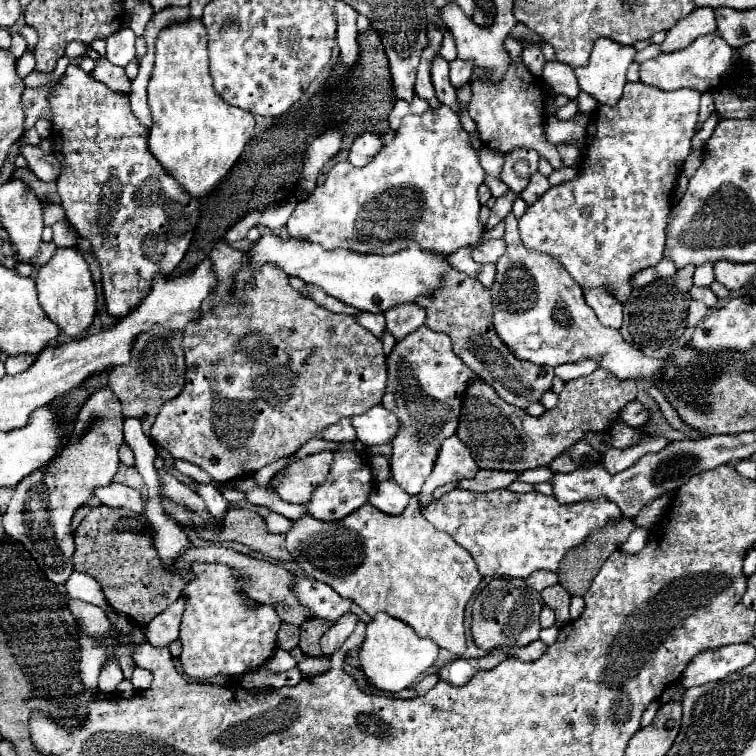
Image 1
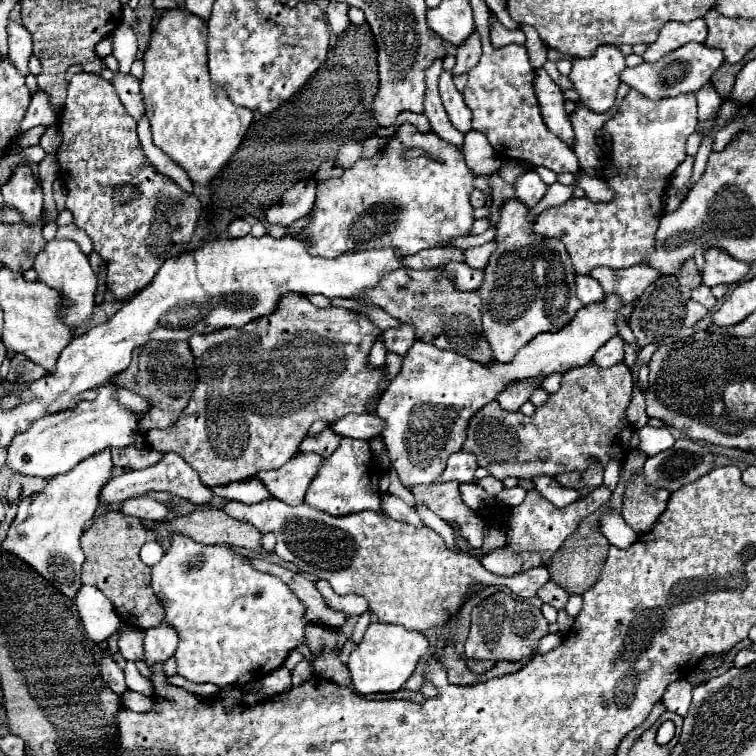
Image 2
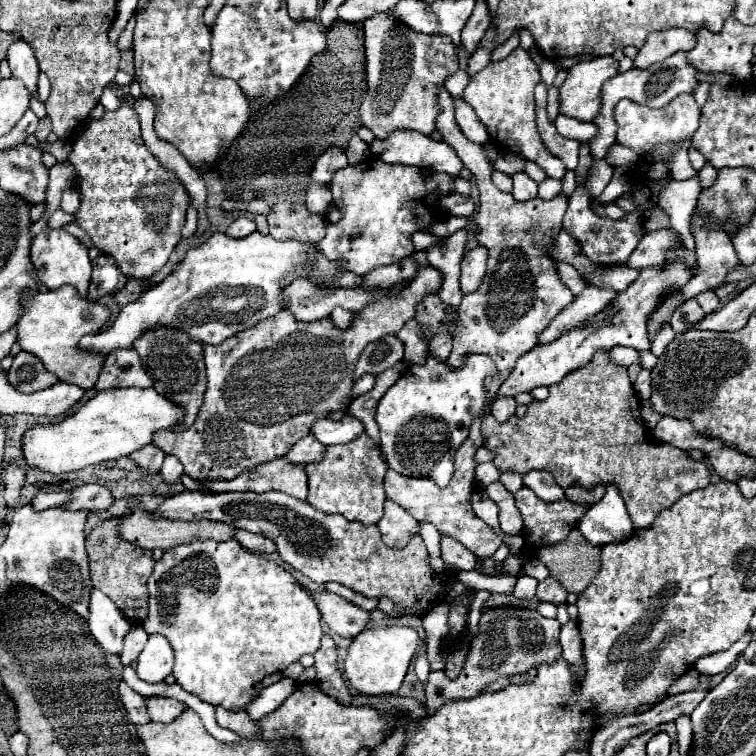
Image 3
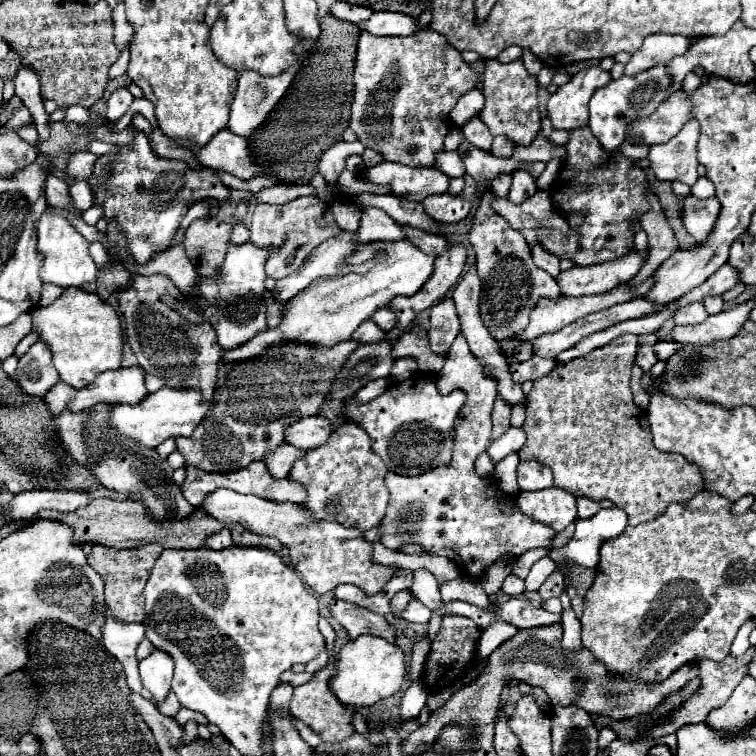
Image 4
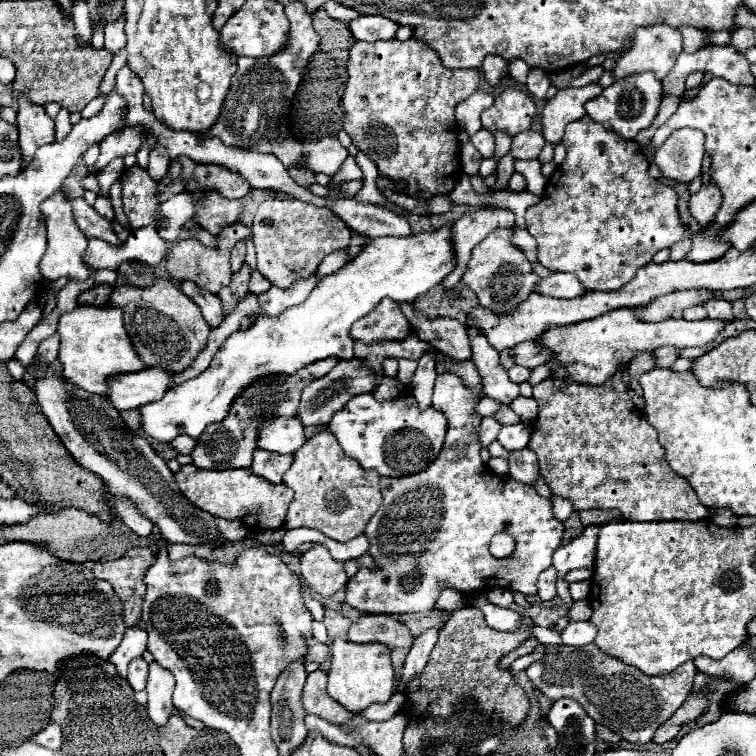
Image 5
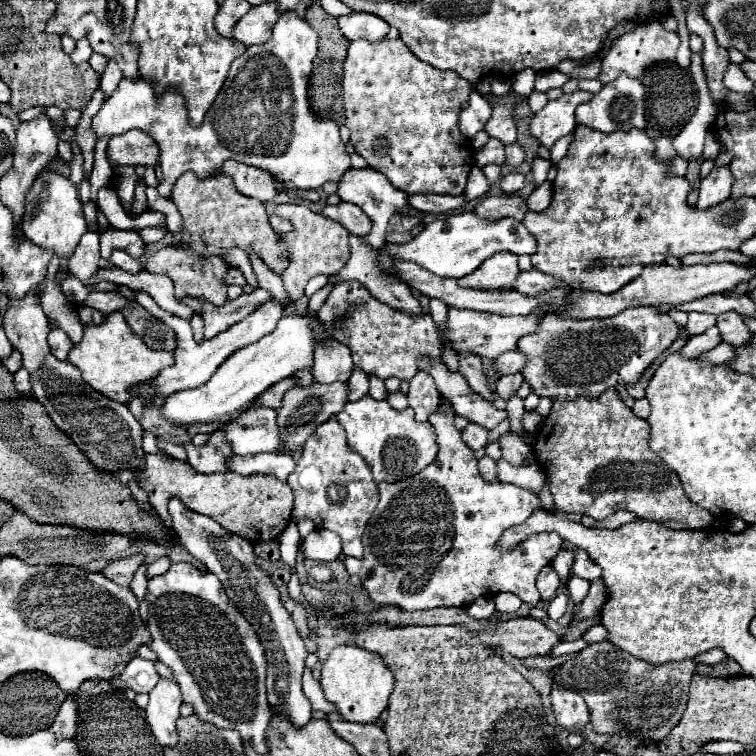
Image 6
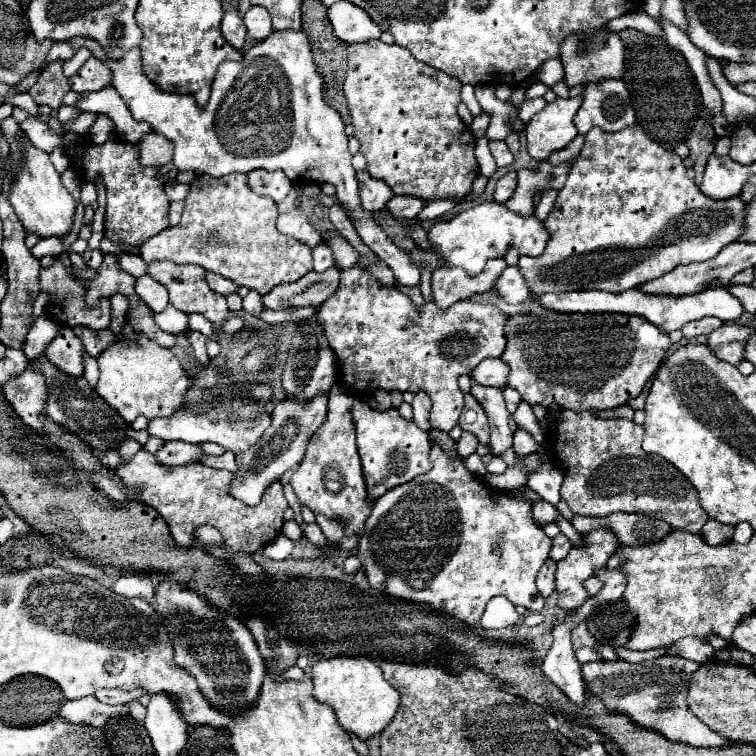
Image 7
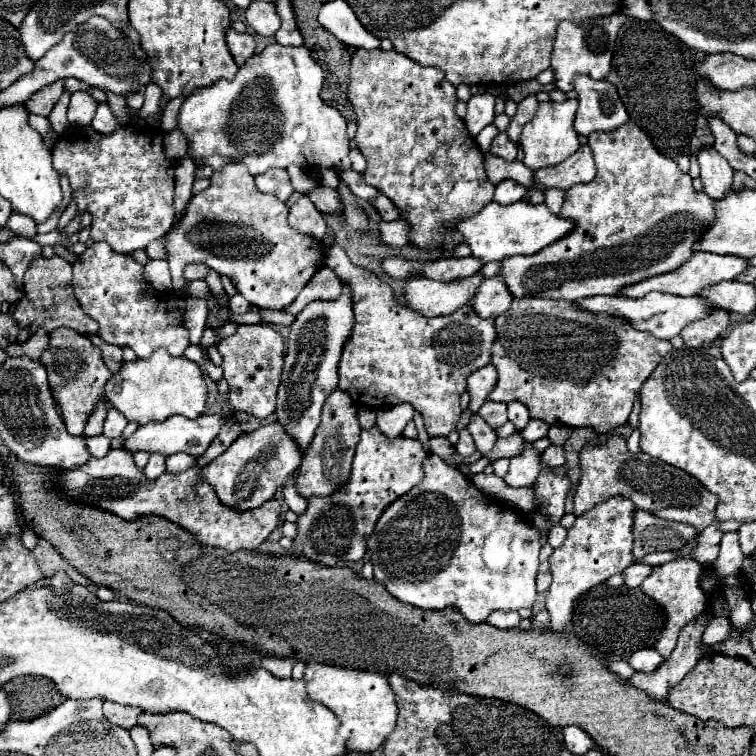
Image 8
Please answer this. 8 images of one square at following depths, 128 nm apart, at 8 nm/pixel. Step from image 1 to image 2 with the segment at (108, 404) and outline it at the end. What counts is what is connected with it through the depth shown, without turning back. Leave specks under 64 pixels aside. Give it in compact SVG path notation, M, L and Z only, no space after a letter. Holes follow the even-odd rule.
M102 450L76 464L68 474L48 480L42 492L30 494L20 500L16 518L8 528L6 540L2 542L2 550L20 556L68 598L76 596L76 588L82 584L80 568L84 562L84 552L80 548L80 534L84 532L84 524L94 516L98 508L100 492L112 478L112 468L114 464L110 450Z

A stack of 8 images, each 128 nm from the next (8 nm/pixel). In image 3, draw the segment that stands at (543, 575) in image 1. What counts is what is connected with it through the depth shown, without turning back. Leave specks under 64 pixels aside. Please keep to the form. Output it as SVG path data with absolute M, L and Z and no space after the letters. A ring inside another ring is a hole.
M182 492L166 498L154 512L154 518L166 520L224 520L236 528L270 538L278 554L292 568L300 570L312 582L340 582L366 598L390 598L402 610L400 616L422 618L434 606L446 602L448 578L436 574L430 564L422 536L414 534L404 548L388 548L382 542L376 524L364 526L358 520L348 522L340 514L326 514L308 502L296 500L282 492ZM522 574L518 580L516 580L516 598L522 598L522 600L530 600L534 598L534 590L536 590L538 582L532 580L532 576L526 576Z

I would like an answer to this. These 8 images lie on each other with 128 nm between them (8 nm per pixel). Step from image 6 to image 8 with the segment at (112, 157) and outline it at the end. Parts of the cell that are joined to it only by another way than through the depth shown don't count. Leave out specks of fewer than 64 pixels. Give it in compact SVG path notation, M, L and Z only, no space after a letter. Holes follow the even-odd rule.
M172 130L172 132L166 132L164 134L164 140L162 140L162 148L164 148L164 154L172 160L178 160L178 158L184 158L186 156L186 144L184 144L184 136L180 136L180 132Z

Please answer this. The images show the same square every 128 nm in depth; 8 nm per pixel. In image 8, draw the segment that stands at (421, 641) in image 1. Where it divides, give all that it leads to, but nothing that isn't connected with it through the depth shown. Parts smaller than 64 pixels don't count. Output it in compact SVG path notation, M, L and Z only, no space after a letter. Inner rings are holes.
M310 662L304 674L304 682L308 696L312 700L322 702L342 718L342 724L348 730L350 750L374 752L384 742L384 738L394 730L398 706L396 706L396 696L384 674Z

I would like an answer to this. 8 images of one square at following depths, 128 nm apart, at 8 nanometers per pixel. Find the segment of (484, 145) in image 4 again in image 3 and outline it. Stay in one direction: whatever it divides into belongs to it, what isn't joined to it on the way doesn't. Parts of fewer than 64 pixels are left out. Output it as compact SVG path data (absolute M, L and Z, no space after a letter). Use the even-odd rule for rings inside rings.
M452 98L454 100L454 114L456 114L456 122L462 130L462 134L476 144L484 144L488 142L488 132L484 128L484 124L480 122L480 118L476 116L476 112L472 110L472 106L468 102L464 102L462 98Z

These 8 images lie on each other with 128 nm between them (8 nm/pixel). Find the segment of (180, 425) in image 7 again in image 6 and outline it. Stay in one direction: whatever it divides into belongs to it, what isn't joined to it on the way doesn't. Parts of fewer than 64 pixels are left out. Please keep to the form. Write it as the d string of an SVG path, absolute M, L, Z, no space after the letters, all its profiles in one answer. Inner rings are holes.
M248 408L232 418L224 430L234 454L238 456L282 452L280 428L276 422L276 412L272 408Z

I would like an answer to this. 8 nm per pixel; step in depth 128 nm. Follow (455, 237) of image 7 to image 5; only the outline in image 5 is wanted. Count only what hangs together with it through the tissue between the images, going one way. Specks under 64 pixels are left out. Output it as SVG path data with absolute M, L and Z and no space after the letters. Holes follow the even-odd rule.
M442 226L430 234L406 238L370 238L358 256L338 272L324 276L304 304L292 306L274 318L260 316L252 328L236 330L226 338L212 364L200 376L166 390L162 400L142 406L138 410L142 430L158 442L170 442L180 434L198 438L208 424L224 420L230 402L256 378L266 374L294 374L306 364L328 356L354 356L350 328L358 318L372 312L382 298L414 302L450 274L456 262L450 228ZM514 228L514 236L512 236L512 242L516 246L522 248L522 252L526 254L526 258L530 262L538 262L538 250L536 250L536 240L526 232L526 230L520 230L520 228Z

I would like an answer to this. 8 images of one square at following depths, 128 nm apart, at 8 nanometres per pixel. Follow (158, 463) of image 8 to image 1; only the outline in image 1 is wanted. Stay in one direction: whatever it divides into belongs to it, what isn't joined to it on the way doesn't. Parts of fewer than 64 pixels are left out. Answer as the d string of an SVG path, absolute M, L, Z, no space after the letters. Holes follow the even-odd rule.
M218 242L210 256L212 260L212 272L218 280L218 284L214 286L212 294L202 302L202 308L200 308L200 318L198 320L192 320L192 324L188 322L188 326L184 328L184 356L186 356L186 384L184 384L184 390L162 404L160 408L160 414L152 426L152 432L150 436L160 444L164 446L174 458L178 460L186 460L186 462L192 462L196 466L200 466L202 470L206 470L214 480L218 482L226 482L226 480L232 480L232 478L242 478L242 476L248 476L256 470L260 470L262 466L270 464L270 462L276 462L280 458L286 458L290 454L294 454L300 446L304 446L308 440L312 438L322 438L322 430L330 424L336 424L340 418L344 416L356 416L356 414L364 414L366 410L370 410L372 406L380 404L382 400L382 394L384 394L384 388L386 388L386 354L382 350L382 342L366 328L362 328L352 316L348 314L336 314L336 312L330 312L318 304L314 304L312 300L304 298L298 290L294 290L290 284L288 284L288 278L284 274L284 270L280 270L278 266L272 266L272 264L264 264L260 270L254 270L254 276L252 276L252 282L244 286L246 290L246 302L240 302L236 296L234 296L234 276L240 268L248 268L250 266L250 258L248 258L248 252L244 250L236 250L232 246L228 246L226 242Z

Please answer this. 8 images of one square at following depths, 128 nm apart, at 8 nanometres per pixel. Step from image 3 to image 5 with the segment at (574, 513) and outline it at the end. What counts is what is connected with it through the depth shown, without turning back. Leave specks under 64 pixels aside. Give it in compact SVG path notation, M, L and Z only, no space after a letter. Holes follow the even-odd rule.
M550 494L548 500L552 504L552 512L554 512L556 520L560 520L560 522L566 522L570 518L570 514L574 512L574 506L572 506L572 500L570 498L562 498L562 496Z

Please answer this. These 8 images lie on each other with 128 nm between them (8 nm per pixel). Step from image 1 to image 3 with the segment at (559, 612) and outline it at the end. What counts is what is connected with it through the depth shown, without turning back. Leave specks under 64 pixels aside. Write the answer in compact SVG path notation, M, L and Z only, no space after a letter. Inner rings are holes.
M546 578L544 582L538 584L536 588L536 598L542 600L542 602L552 602L556 606L560 604L566 604L566 596L568 592L558 584L558 580L552 580L552 578Z

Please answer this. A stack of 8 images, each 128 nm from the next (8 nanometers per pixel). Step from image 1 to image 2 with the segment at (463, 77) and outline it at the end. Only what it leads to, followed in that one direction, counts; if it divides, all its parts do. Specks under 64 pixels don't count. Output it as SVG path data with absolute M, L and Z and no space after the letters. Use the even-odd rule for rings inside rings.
M476 32L476 36L472 36L472 40L466 40L464 46L458 48L456 66L452 68L452 74L460 76L460 74L470 72L478 64L480 54L482 54L482 46L480 46L480 38L478 38L478 32Z

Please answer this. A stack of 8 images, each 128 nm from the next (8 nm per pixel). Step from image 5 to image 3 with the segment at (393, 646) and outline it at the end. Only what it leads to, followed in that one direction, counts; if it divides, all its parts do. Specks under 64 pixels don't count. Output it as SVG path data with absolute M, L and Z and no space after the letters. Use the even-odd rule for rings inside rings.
M328 590L312 594L314 602L318 604L322 622L328 626L328 632L336 632L344 638L354 638L366 624L368 614L360 608L356 608L352 602L346 602L344 598L330 594Z

